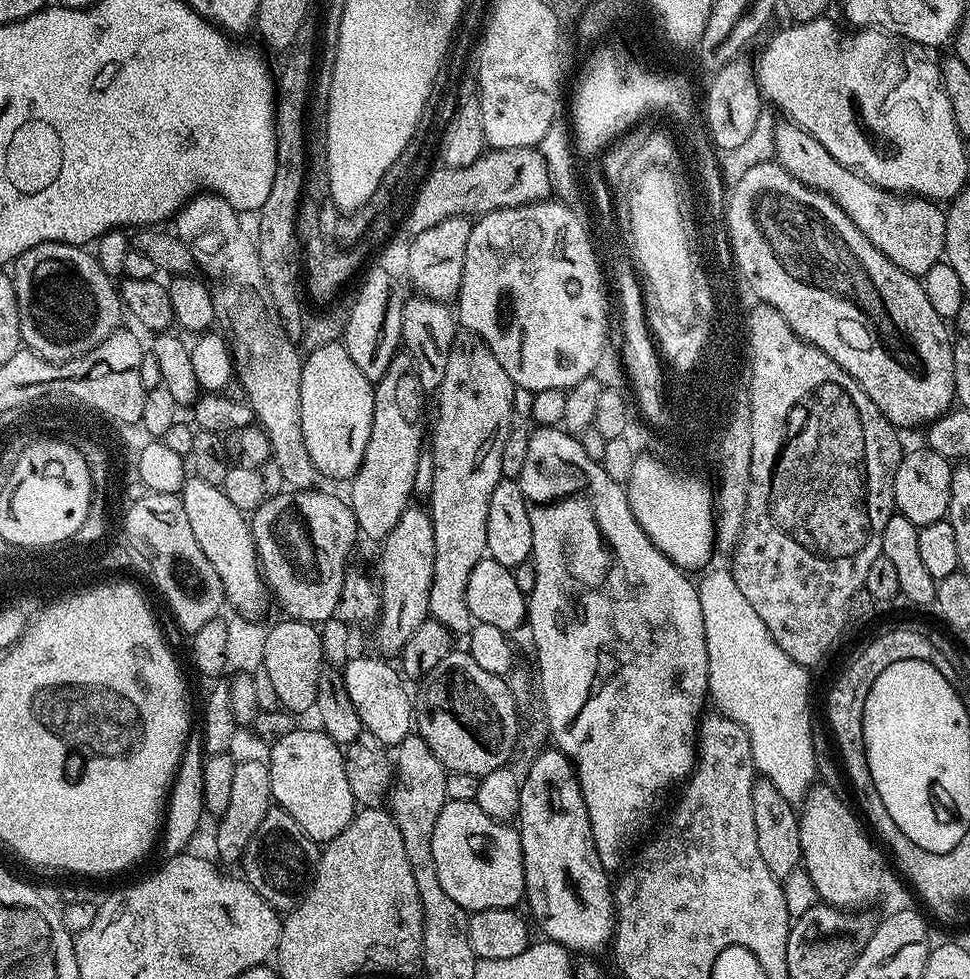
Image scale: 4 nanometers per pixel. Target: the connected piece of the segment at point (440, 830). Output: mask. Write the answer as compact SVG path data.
M449 800L442 806L438 822L434 822L432 853L438 882L442 882L442 890L446 890L446 894L454 898L454 902L458 902L458 906L462 906L465 912L471 914L482 910L516 908L524 900L524 859L520 833L511 823L495 820L486 814L475 800L470 802Z

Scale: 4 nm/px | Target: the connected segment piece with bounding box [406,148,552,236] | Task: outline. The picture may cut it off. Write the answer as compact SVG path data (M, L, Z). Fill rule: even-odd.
M536 148L488 150L470 166L440 166L437 172L431 172L423 177L424 185L420 193L418 188L406 212L406 225L412 236L430 230L430 226L438 226L438 222L446 222L446 218L456 215L472 218L485 212L532 204L547 199L552 192L547 164Z

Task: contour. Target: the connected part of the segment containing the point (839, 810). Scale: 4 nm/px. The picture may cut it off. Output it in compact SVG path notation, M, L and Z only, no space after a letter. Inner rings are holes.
M823 782L813 783L798 808L800 858L819 899L841 910L864 910L880 896L884 864L856 816L844 805L841 793Z

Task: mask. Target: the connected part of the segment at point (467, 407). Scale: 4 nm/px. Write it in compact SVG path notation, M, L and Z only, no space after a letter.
M471 334L457 335L456 341L450 346L450 358L446 358L446 375L442 377L442 382L438 389L440 405L436 408L436 425L433 428L431 425L430 428L430 452L432 448L432 504L430 503L430 515L434 526L434 574L432 575L432 585L430 586L428 614L431 619L442 622L442 626L446 626L448 631L453 634L471 632L474 623L470 610L466 606L466 582L470 582L470 570L474 570L474 566L478 566L478 562L485 559L488 550L486 518L490 514L490 494L494 494L494 486L498 486L498 482L502 479L500 475L502 470L502 442L506 442L506 434L510 434L510 430L514 427L514 420L512 420L512 392L514 393L514 385L510 374L506 374L506 370L502 370L502 362L498 362L498 358L494 358L490 346L486 346L486 342L482 342Z

